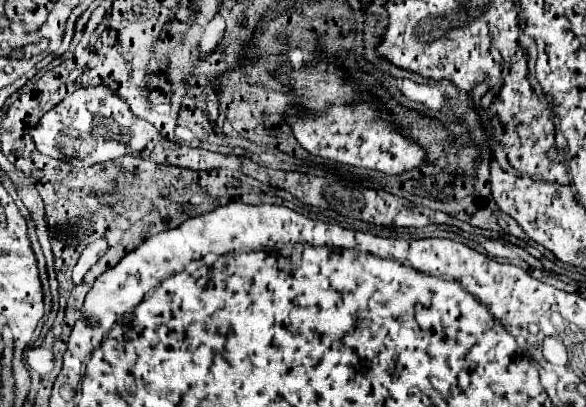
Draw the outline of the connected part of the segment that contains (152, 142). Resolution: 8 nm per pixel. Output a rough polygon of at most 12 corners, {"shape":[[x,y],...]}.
{"shape":[[104,84],[78,88],[30,130],[74,166],[126,154],[176,164],[176,144]]}

